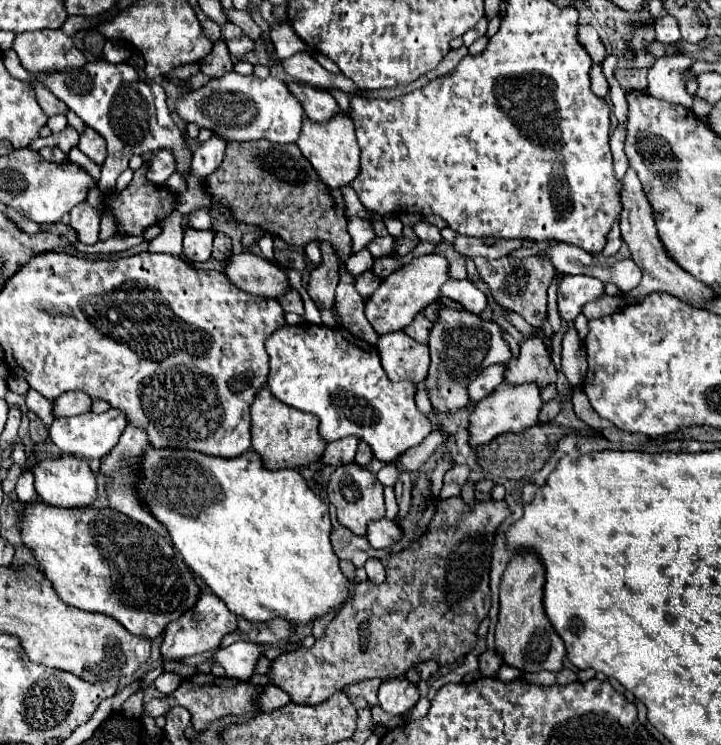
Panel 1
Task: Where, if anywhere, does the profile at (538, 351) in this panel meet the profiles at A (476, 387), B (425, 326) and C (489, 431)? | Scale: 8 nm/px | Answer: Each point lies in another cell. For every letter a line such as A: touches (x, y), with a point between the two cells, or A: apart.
A: touches (505, 372)
B: apart
C: touches (524, 383)

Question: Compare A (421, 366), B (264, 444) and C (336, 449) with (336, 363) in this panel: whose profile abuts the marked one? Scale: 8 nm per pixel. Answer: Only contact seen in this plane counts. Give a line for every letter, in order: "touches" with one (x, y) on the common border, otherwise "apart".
A: touches (387, 375)
B: touches (299, 410)
C: touches (343, 437)

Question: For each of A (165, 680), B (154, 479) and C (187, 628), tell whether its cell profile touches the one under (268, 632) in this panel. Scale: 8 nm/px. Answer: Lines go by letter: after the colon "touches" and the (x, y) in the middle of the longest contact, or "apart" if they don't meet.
A: apart
B: touches (274, 618)
C: touches (231, 633)

